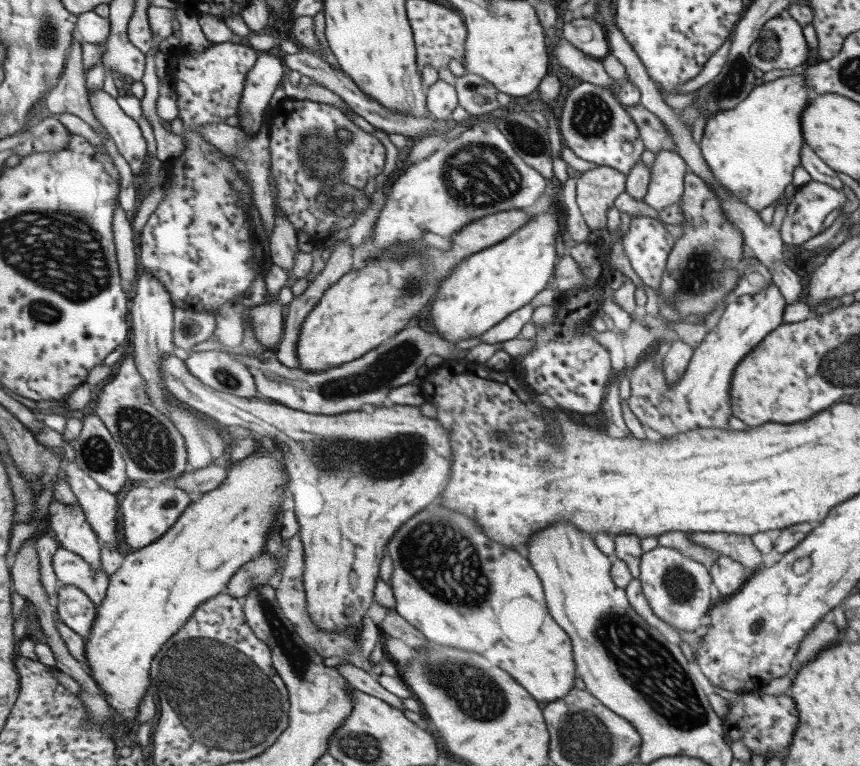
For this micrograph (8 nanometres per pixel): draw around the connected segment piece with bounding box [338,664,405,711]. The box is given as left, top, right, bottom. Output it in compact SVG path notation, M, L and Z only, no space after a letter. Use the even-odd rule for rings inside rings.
M343 664L338 666L339 673L350 682L353 689L362 690L363 692L378 696L381 700L385 700L387 704L391 704L395 709L404 711L403 700L399 696L395 696L393 692L385 690L377 680L371 678L369 672L365 672L363 668L357 668L353 664Z

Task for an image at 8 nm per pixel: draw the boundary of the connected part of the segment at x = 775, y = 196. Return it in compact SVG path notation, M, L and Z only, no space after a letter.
M804 74L778 77L760 85L755 85L743 100L726 111L714 112L704 126L700 139L700 151L711 176L717 182L758 213L762 208L783 199L785 187L791 183L793 169L799 166L799 154L804 140L800 127L800 114L808 104L812 92L806 87Z

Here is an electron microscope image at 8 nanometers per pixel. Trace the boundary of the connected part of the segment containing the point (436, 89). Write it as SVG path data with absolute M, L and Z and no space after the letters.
M438 80L428 88L427 106L429 114L441 122L451 121L451 114L459 105L458 89L455 85Z

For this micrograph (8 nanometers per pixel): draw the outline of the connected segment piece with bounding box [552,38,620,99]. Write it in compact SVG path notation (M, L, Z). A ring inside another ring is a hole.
M561 38L557 43L552 41L553 56L557 58L560 66L572 72L574 76L580 78L583 82L600 86L601 88L610 88L614 98L618 98L619 85L603 71L601 60L583 54L569 42Z

